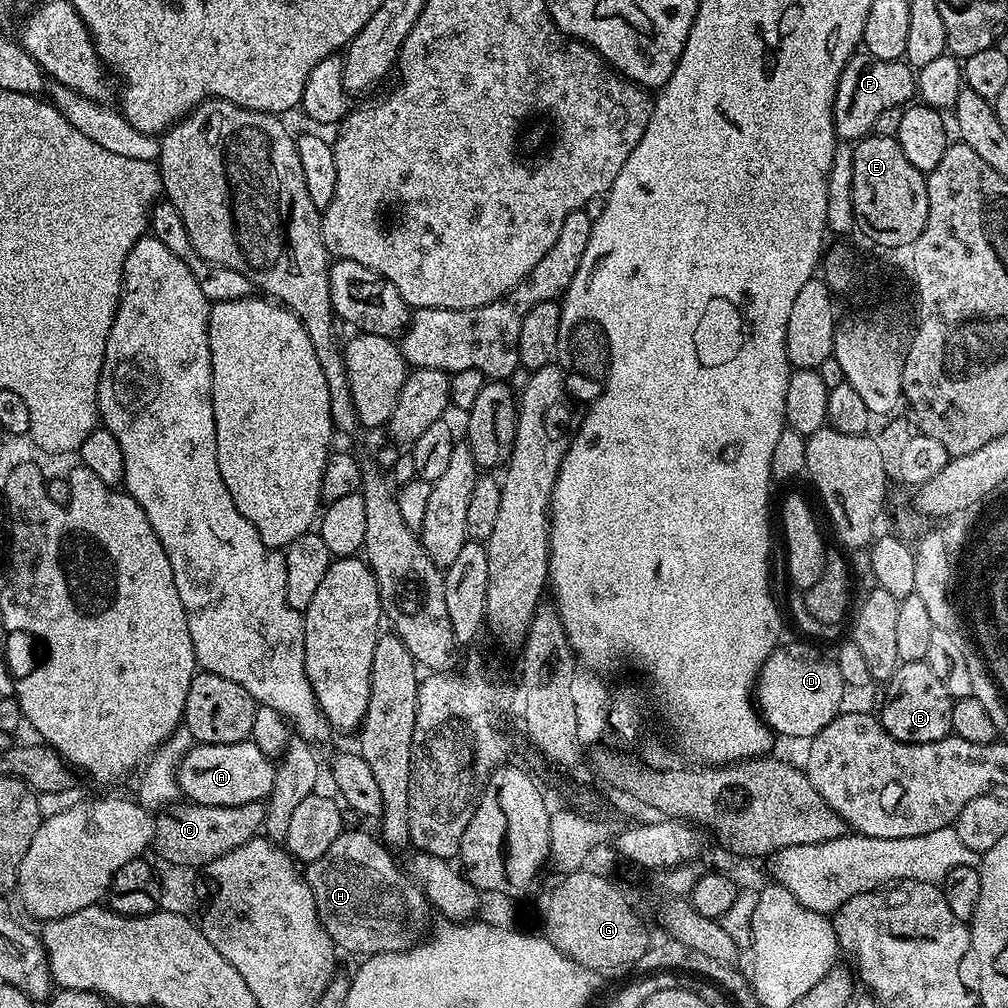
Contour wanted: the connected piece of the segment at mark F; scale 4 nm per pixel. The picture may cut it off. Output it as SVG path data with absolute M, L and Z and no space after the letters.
M863 50L857 51L846 62L834 94L832 121L837 137L844 142L864 139L873 131L876 116L890 107L907 105L916 95L916 76L904 60L876 60Z

